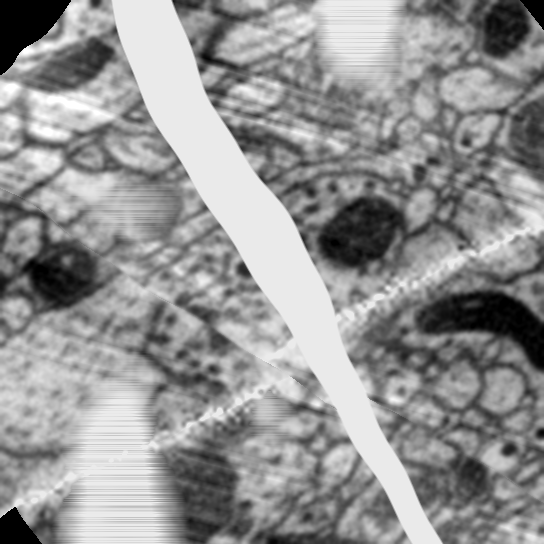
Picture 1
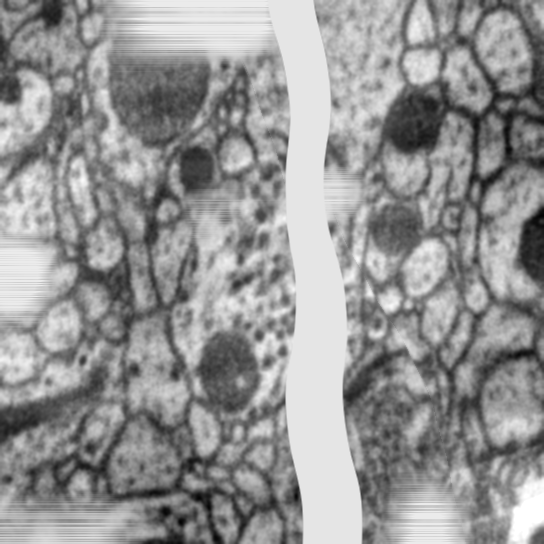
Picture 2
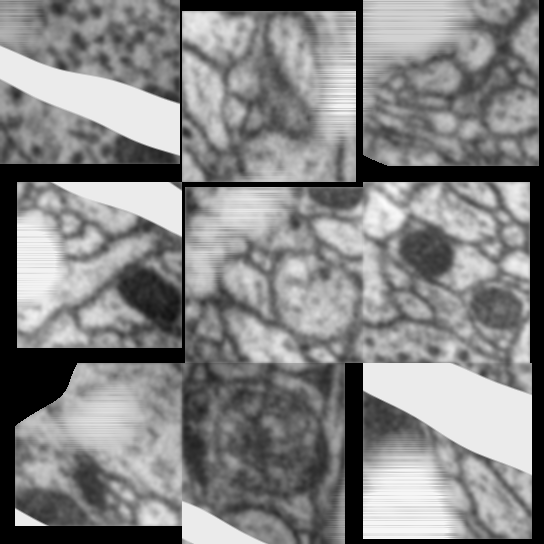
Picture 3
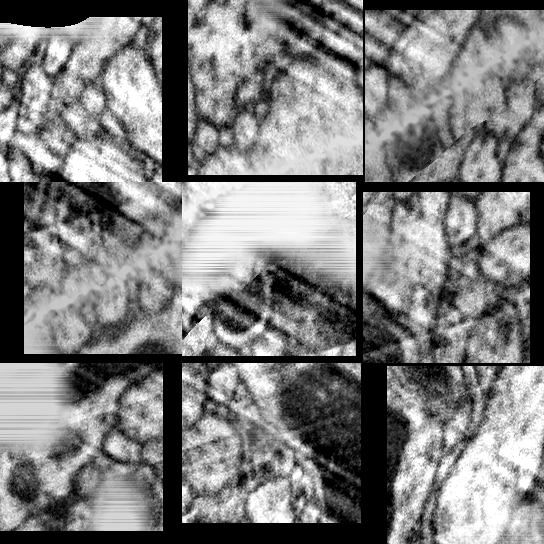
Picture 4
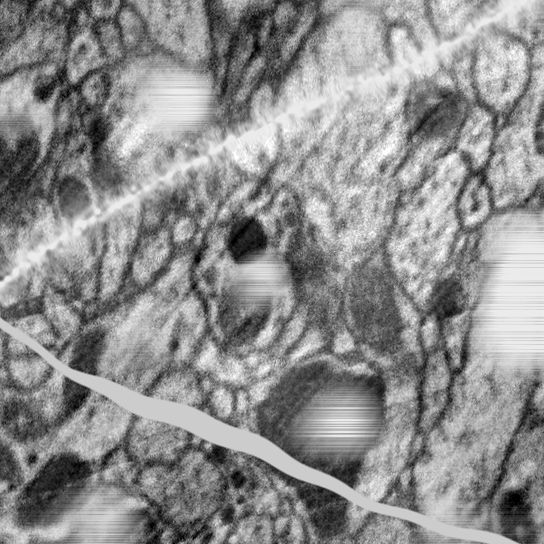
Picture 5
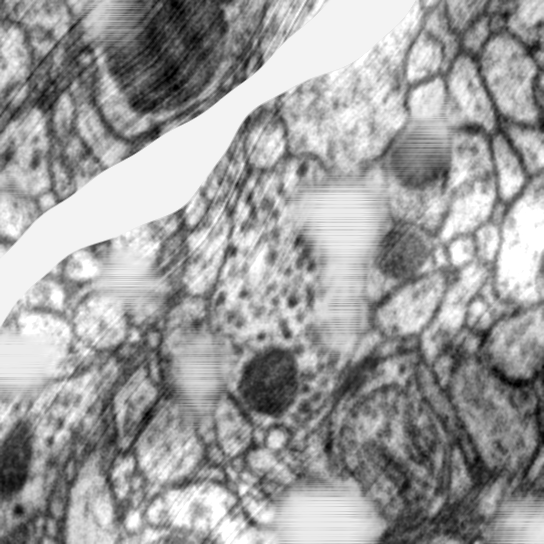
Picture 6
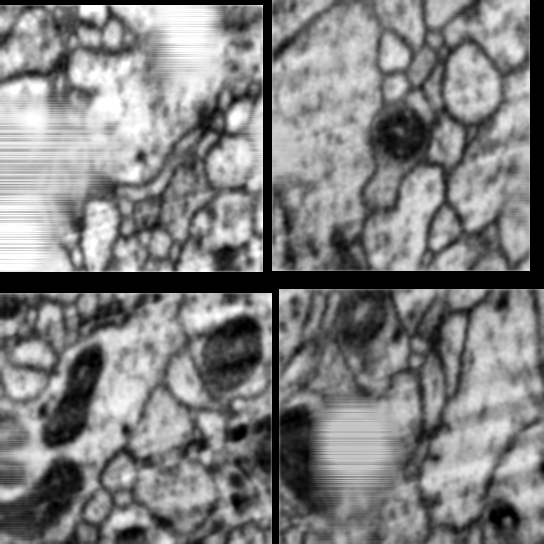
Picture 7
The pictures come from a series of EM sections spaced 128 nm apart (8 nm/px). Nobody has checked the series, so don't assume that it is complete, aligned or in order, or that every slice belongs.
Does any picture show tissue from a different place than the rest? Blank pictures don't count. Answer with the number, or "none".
none

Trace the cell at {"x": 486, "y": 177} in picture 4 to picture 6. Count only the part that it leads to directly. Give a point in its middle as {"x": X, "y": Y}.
{"x": 470, "y": 104}

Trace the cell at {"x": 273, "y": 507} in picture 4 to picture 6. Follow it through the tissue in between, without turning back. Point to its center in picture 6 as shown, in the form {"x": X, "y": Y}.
{"x": 263, "y": 510}

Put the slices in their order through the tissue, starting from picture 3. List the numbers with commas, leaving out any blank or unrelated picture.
3, 6, 2, 1, 7, 5, 4

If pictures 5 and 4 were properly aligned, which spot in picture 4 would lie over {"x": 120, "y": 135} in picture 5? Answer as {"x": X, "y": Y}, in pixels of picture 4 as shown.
{"x": 76, "y": 181}

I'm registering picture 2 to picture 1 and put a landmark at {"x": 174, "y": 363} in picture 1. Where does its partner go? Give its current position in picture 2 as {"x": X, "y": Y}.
{"x": 261, "y": 188}

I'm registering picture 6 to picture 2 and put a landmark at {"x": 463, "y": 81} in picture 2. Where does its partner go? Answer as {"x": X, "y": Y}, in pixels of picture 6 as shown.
{"x": 468, "y": 113}

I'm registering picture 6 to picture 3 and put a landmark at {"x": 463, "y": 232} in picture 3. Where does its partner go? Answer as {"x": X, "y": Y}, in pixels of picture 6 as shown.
{"x": 461, "y": 182}

